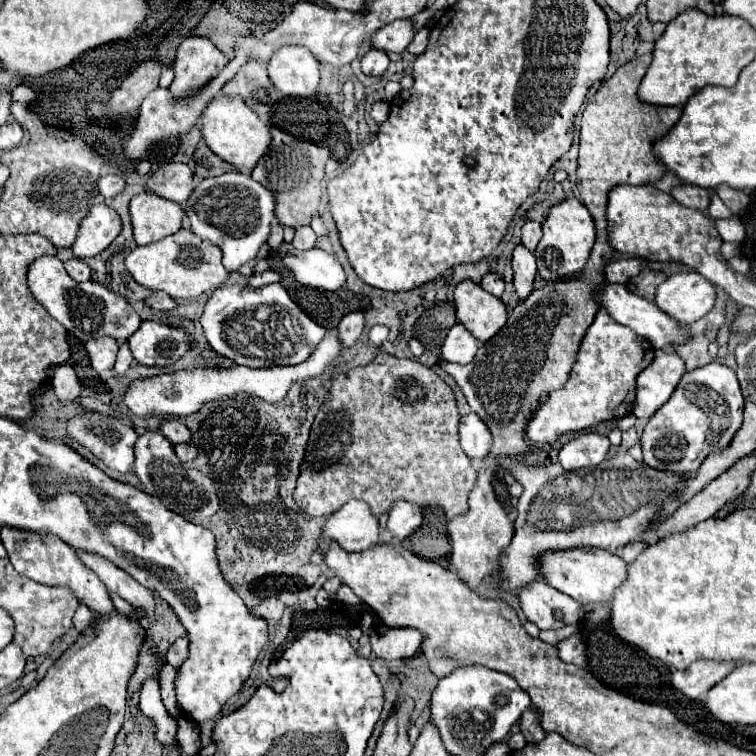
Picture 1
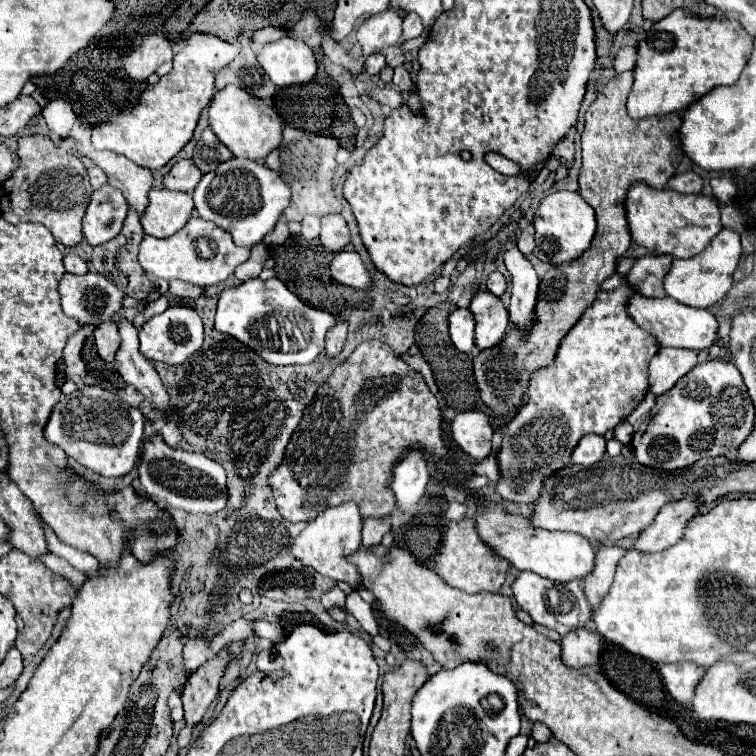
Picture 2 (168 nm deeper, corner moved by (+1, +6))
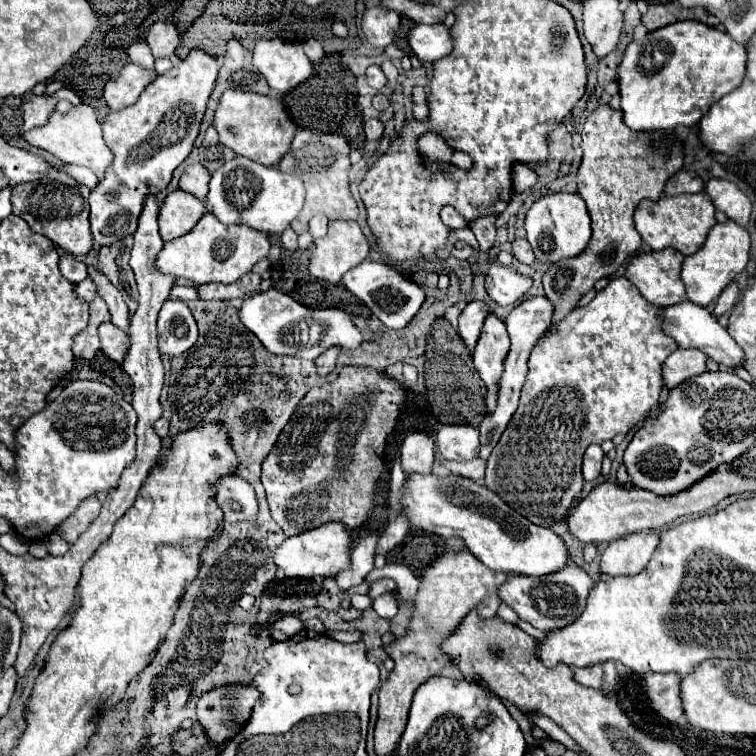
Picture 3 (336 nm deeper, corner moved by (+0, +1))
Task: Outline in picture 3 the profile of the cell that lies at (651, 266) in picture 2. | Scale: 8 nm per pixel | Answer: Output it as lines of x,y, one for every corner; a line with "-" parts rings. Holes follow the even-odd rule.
672,247
638,253
626,267
626,279
638,287
646,301
658,307
670,307
686,299
680,279
682,261
684,255

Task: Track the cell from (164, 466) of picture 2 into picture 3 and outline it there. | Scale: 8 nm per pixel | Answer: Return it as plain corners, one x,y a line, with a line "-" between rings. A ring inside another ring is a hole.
226,477
216,485
216,501
224,511
224,521
256,521
258,501
254,487
242,477

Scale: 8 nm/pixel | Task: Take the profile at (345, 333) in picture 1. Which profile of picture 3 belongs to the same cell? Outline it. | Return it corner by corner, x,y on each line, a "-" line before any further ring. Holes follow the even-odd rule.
326,349
314,363
318,369
318,375
330,375
336,367
336,357
338,357
340,349

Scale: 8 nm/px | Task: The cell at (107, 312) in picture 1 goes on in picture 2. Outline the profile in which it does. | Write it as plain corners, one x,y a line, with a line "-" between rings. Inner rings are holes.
65,272
63,278
59,280
59,296
61,296
61,308
67,316
75,318
81,326
85,324
99,326
103,322
111,322
117,318
117,314
123,308
123,298
127,294
101,274
87,272
85,276
75,276
75,274

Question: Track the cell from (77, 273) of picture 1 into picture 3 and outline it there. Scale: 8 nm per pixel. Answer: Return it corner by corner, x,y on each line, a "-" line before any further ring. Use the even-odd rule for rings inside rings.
62,255
60,261
58,261
58,267
62,271
62,275
70,281
70,283
80,283
88,277
88,271
86,271
86,263
72,257
72,255

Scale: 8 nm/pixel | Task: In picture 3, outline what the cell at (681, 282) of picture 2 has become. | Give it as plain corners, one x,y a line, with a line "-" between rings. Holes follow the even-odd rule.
726,219
724,223
716,223
712,227
712,231
708,233
706,243
702,245
700,251
696,251
694,255
684,257
682,263
682,281
686,285
686,295
692,303
696,305
710,305
720,293
722,289
738,275
746,269
748,265
748,251
750,251
750,233
746,227

